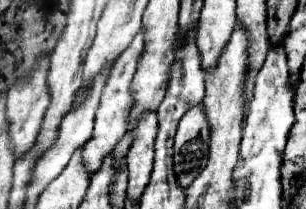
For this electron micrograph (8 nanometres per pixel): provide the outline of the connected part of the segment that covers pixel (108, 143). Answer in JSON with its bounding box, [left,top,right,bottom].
[83,30,145,172]

